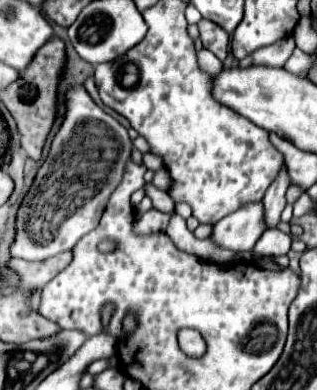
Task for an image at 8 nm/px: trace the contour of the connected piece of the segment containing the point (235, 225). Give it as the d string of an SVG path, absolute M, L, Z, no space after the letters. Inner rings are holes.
M244 204L242 208L214 224L212 240L222 248L236 252L254 252L254 244L266 228L264 204Z

